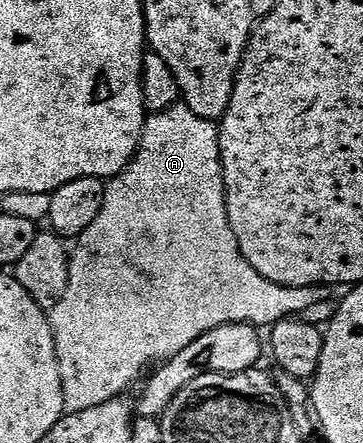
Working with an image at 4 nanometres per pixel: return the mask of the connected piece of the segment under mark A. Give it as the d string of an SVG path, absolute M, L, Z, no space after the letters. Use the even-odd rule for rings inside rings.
M183 103L149 116L144 124L144 137L140 140L140 149L124 168L123 173L107 182L102 215L98 215L98 219L94 219L94 223L90 223L90 227L86 227L86 231L80 234L78 244L80 246L71 254L70 283L66 295L50 313L52 327L56 331L56 353L60 356L60 374L64 380L64 403L65 406L76 409L101 405L121 396L131 387L132 381L139 379L143 369L151 370L161 359L178 355L184 347L189 347L190 343L194 343L200 336L214 331L215 328L222 327L224 324L271 327L293 315L308 315L315 305L320 305L327 299L329 293L323 285L283 289L278 283L270 283L270 279L262 276L244 258L228 218L228 197L224 193L224 164L220 158L220 130L217 122L207 121Z

